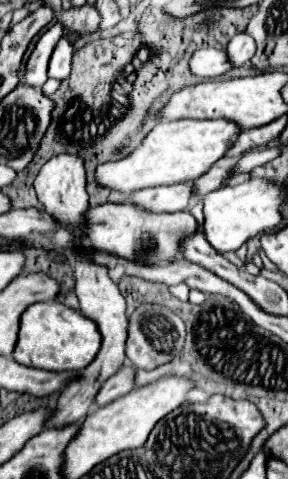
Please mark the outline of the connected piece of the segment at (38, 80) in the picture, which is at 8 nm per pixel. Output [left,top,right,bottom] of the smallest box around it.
[20,22,62,88]

